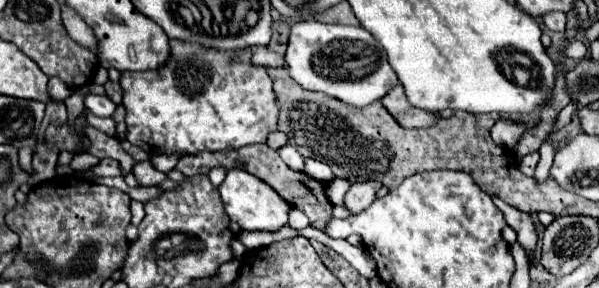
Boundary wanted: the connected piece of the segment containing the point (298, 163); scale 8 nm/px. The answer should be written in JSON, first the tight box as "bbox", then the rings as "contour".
{"bbox":[278,145,304,171],"contour":[[[292,145],[282,147],[282,149],[278,151],[278,155],[284,159],[284,163],[286,163],[290,169],[294,169],[294,171],[304,171],[304,157],[302,157],[296,149],[292,149]]]}

